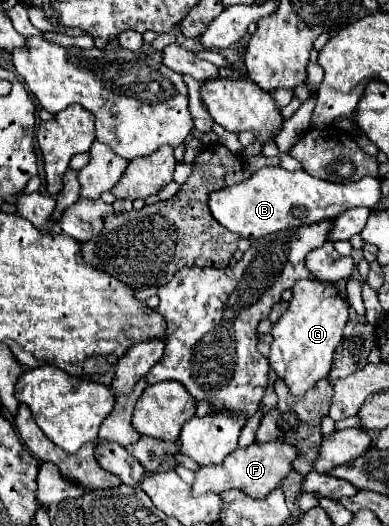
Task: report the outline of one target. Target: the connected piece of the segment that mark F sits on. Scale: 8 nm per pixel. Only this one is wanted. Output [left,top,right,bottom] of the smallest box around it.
[191,442,297,498]

